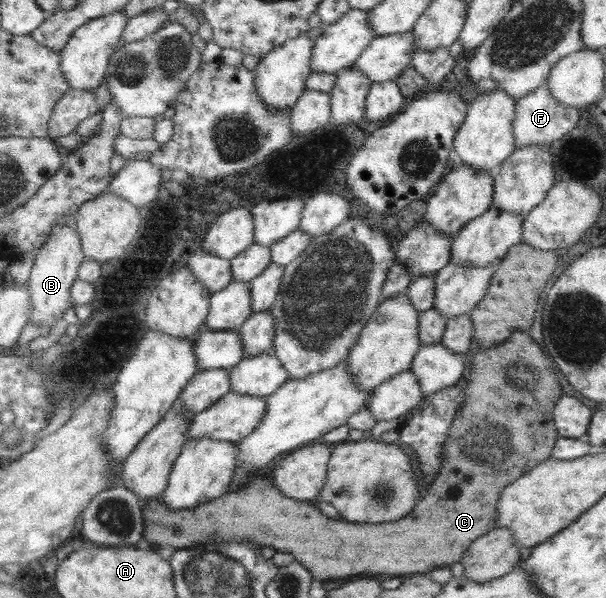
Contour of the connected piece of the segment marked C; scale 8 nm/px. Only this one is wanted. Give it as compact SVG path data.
M521 331L512 334L512 337L493 348L482 347L477 354L474 356L473 368L470 372L470 383L466 388L468 394L468 402L464 404L464 408L458 414L456 422L454 422L452 428L452 434L448 442L448 448L444 452L443 471L441 475L437 477L437 481L427 489L427 495L417 506L417 510L413 514L409 514L405 520L399 520L399 522L389 522L389 524L355 524L355 522L349 522L349 520L335 520L335 518L329 518L325 516L323 512L317 506L313 506L313 502L305 500L297 500L292 497L286 496L281 489L277 488L274 482L268 480L265 475L257 475L245 488L238 492L230 492L225 494L221 499L213 500L207 504L203 504L195 509L183 509L173 510L169 508L168 504L162 499L149 500L144 502L144 514L145 514L145 538L153 545L167 548L177 548L177 550L183 549L195 549L201 545L207 545L211 541L217 541L217 543L229 543L229 541L238 541L239 543L245 543L245 541L253 541L261 546L270 546L276 549L276 551L290 552L296 557L296 560L303 562L313 574L315 578L319 580L329 580L329 578L345 578L347 576L355 576L356 574L364 575L367 573L375 574L383 577L399 577L401 575L413 575L421 573L429 573L435 568L450 566L455 562L462 562L465 553L472 547L478 539L483 536L490 534L497 528L498 518L500 518L499 512L499 501L501 496L505 493L507 487L511 484L516 483L525 474L528 474L533 468L536 468L539 464L544 463L547 459L553 455L553 450L557 440L556 426L553 426L551 420L551 412L554 412L553 406L555 402L559 400L561 396L561 386L557 382L557 374L555 374L555 368L552 368L552 360L547 360L539 344L529 336L529 334L523 334Z

